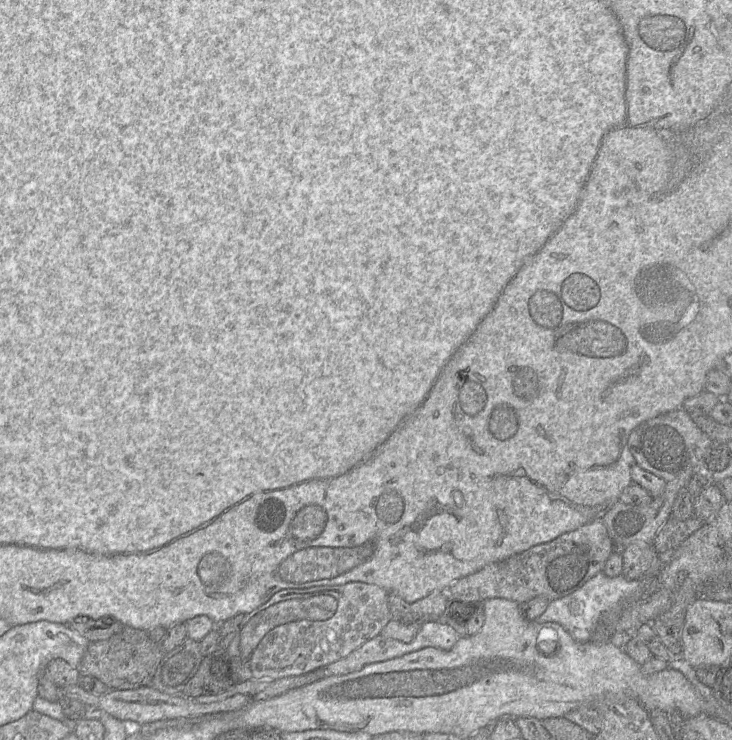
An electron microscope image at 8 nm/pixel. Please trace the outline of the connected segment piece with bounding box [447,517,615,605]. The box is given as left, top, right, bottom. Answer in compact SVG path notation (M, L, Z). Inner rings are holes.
M596 518L550 542L533 546L505 560L488 564L479 571L456 580L448 587L447 595L450 600L472 605L483 604L485 600L491 598L504 598L520 605L537 596L546 597L549 601L561 599L571 595L595 575L603 572L605 564L614 550L615 546L607 533L602 518Z

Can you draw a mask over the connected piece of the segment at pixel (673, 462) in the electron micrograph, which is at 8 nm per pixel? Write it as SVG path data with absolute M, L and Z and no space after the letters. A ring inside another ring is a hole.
M683 408L670 411L638 425L629 435L628 447L636 464L665 482L687 479L706 471L713 441L693 422Z

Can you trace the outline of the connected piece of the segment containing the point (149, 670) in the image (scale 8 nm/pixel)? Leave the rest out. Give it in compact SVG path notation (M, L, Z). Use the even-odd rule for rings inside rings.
M126 626L107 640L90 643L77 667L81 675L99 679L110 690L129 690L151 686L163 656L162 644L153 642L147 631Z

